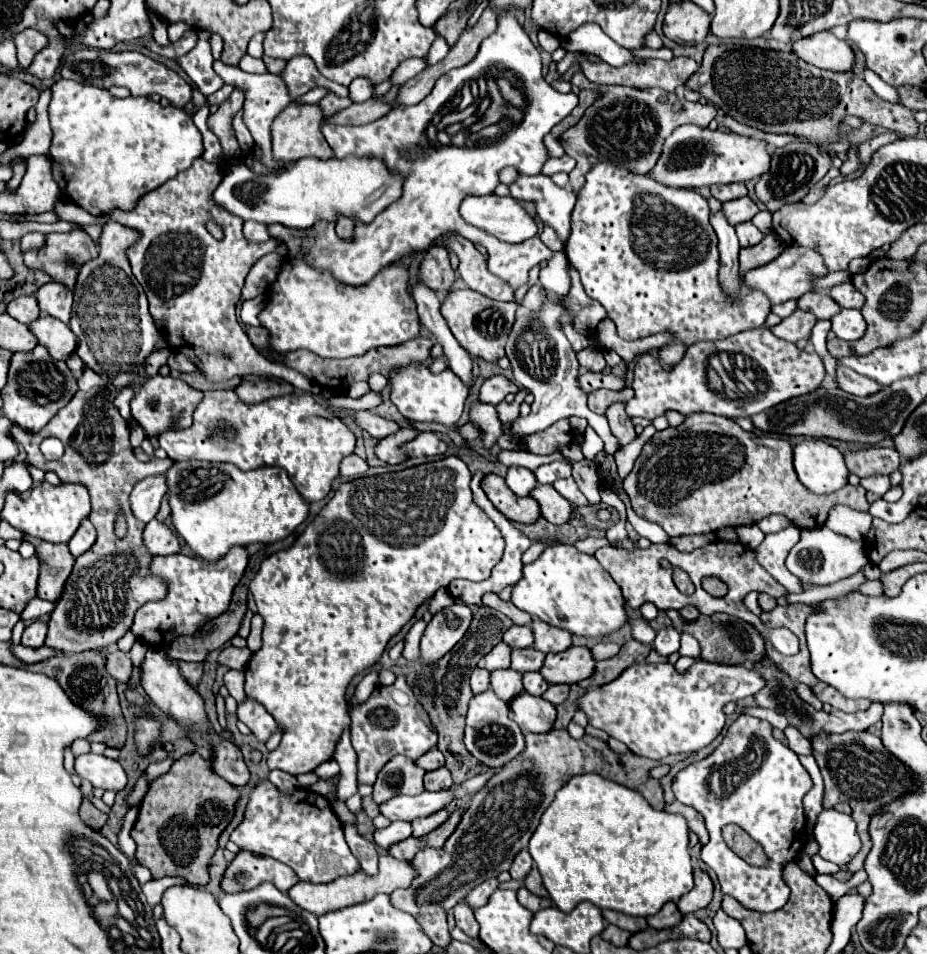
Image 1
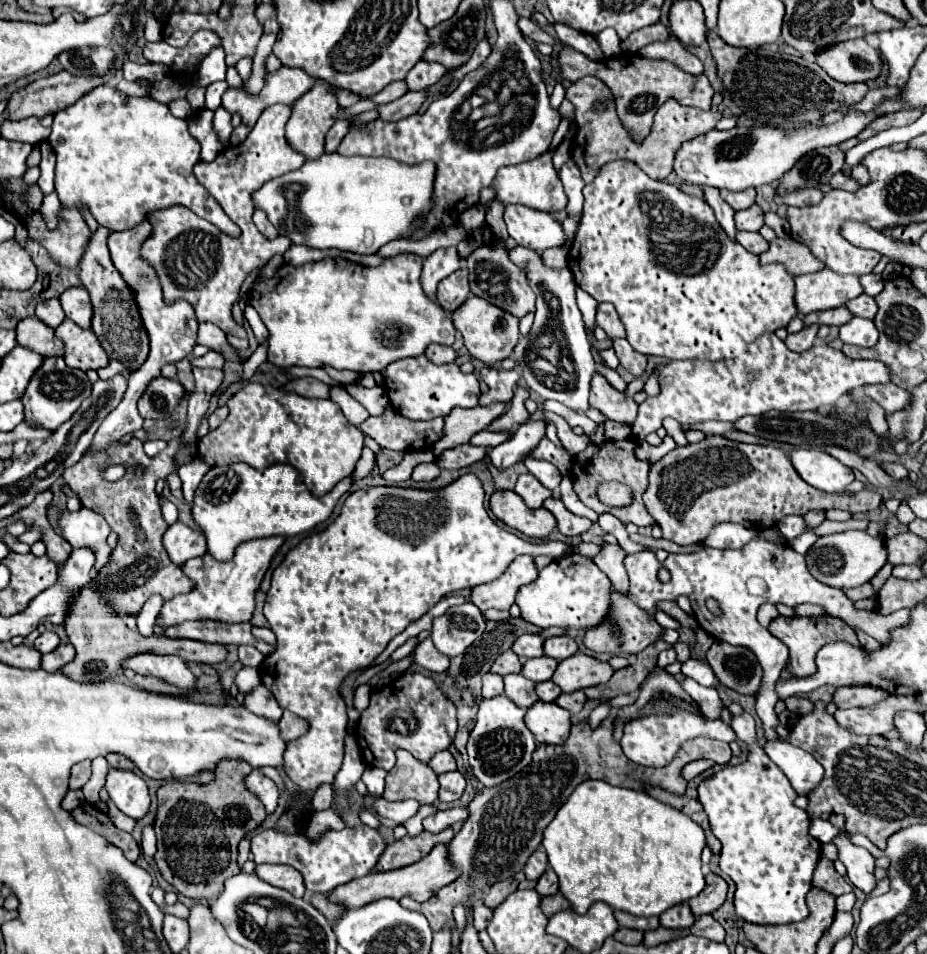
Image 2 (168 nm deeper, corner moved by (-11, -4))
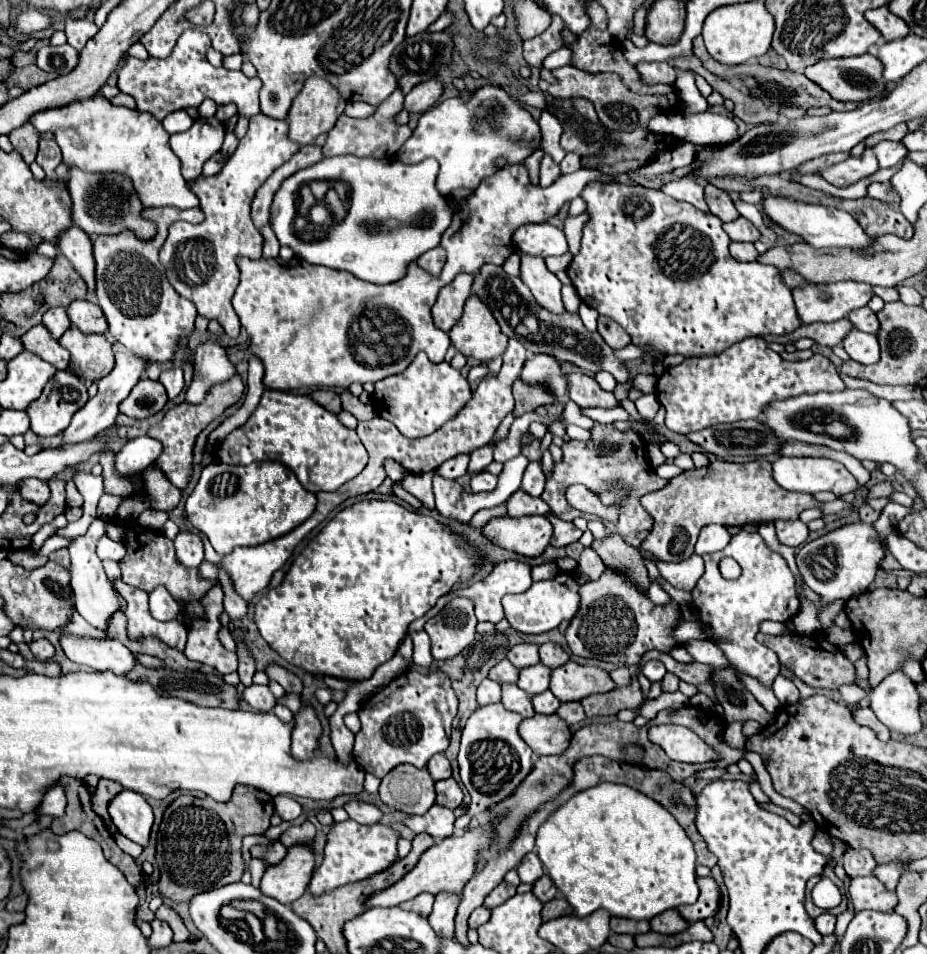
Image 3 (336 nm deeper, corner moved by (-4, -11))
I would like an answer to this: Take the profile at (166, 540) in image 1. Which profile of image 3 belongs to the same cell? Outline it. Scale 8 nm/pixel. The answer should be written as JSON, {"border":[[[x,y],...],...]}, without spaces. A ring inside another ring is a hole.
{"border":[[[181,531],[175,537],[175,549],[177,549],[177,559],[185,567],[199,567],[203,561],[203,541],[197,533],[191,531]]]}

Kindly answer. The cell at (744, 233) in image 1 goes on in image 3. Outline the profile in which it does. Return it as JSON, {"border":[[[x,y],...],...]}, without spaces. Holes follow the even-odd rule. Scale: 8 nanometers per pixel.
{"border":[[[731,243],[729,251],[733,255],[733,259],[737,261],[755,261],[757,259],[757,249],[753,247],[753,243]]]}

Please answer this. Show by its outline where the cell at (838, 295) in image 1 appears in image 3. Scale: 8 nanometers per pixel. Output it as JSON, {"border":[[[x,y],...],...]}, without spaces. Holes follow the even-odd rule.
{"border":[[[861,307],[857,311],[851,311],[849,313],[849,321],[853,323],[855,329],[859,331],[865,331],[865,333],[877,333],[879,331],[879,319],[877,315],[869,309],[869,307]]]}

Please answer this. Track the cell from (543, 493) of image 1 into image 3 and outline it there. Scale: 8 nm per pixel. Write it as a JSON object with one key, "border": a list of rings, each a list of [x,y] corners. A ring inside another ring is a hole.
{"border":[[[549,517],[551,525],[553,525],[553,539],[551,539],[551,545],[553,547],[567,547],[575,541],[579,541],[581,537],[581,531],[573,525],[573,523],[567,523],[567,521],[561,521],[559,517]]]}

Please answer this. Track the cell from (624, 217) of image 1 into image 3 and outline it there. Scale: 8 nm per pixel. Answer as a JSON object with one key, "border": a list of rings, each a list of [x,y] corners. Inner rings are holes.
{"border":[[[587,183],[583,189],[581,197],[587,201],[587,213],[591,215],[589,223],[583,229],[583,239],[581,239],[581,251],[579,255],[573,257],[567,273],[573,281],[575,291],[579,293],[581,301],[585,301],[589,307],[597,309],[601,315],[607,315],[615,319],[633,339],[635,345],[649,345],[655,351],[661,351],[665,355],[685,355],[685,357],[703,357],[703,355],[719,355],[721,351],[729,349],[733,343],[753,337],[753,335],[789,335],[801,325],[801,319],[795,315],[795,303],[791,297],[791,291],[781,283],[781,275],[777,267],[771,265],[761,265],[759,261],[751,263],[739,263],[729,255],[729,237],[723,231],[721,219],[717,219],[711,213],[703,213],[695,209],[693,205],[685,201],[675,201],[669,199],[665,193],[659,189],[647,189],[641,185],[623,185],[623,183]]]}

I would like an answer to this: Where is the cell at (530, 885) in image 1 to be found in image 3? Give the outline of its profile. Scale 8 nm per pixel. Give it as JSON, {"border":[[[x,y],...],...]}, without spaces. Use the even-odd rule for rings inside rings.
{"border":[[[543,875],[541,879],[537,879],[537,881],[533,883],[533,893],[535,893],[537,899],[543,901],[543,903],[547,903],[547,901],[551,901],[551,899],[555,899],[555,897],[559,895],[559,891],[557,891],[557,887],[553,885],[553,881],[549,879],[549,875]]]}

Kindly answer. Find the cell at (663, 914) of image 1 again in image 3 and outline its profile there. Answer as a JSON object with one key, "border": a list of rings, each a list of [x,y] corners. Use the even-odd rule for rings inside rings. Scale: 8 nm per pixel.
{"border":[[[669,909],[657,917],[653,917],[651,921],[651,931],[663,933],[663,935],[673,935],[673,933],[681,933],[683,929],[687,929],[687,921],[679,915],[677,909]]]}

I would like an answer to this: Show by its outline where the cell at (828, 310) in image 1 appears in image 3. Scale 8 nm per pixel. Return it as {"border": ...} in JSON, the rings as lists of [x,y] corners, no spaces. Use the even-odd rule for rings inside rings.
{"border":[[[841,319],[841,321],[833,321],[833,323],[813,323],[813,325],[801,325],[797,327],[797,331],[789,333],[785,339],[787,341],[795,341],[795,339],[801,339],[801,337],[809,337],[813,339],[815,343],[819,345],[827,345],[827,347],[835,347],[839,345],[845,335],[853,329],[853,325],[849,323],[849,319]]]}

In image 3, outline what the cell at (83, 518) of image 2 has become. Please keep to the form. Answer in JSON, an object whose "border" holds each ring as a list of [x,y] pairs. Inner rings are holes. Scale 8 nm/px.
{"border":[[[95,519],[89,525],[89,531],[85,535],[73,539],[73,543],[69,545],[69,553],[71,553],[71,587],[73,587],[73,595],[75,595],[77,613],[99,631],[107,629],[109,619],[113,617],[113,613],[121,611],[121,601],[117,599],[115,591],[111,589],[111,583],[109,583],[109,579],[103,571],[101,559],[95,553],[95,543],[101,535],[105,535],[105,523],[101,519]]]}

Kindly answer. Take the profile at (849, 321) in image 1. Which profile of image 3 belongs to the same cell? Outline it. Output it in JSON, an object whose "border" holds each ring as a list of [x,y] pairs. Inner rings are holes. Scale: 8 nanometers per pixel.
{"border":[[[851,329],[851,333],[843,339],[843,347],[857,363],[871,365],[879,361],[879,341],[875,335]]]}

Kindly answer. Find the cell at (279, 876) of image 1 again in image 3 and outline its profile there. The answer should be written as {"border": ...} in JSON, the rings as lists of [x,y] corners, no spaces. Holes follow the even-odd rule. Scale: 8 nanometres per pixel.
{"border":[[[299,845],[291,847],[279,865],[273,865],[263,873],[263,879],[261,879],[263,895],[273,897],[285,905],[293,903],[295,899],[299,899],[305,893],[305,889],[309,885],[309,875],[313,875],[313,865],[315,865],[315,853],[311,847],[299,847]]]}

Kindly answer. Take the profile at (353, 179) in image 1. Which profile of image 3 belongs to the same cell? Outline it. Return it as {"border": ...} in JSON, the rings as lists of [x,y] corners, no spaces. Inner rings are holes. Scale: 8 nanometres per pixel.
{"border":[[[353,155],[321,159],[319,163],[301,169],[283,181],[281,189],[275,193],[273,199],[271,225],[279,243],[291,247],[295,255],[307,259],[311,265],[323,265],[337,271],[347,271],[357,279],[369,283],[395,283],[397,279],[405,277],[409,263],[413,263],[419,255],[439,245],[441,235],[451,225],[453,209],[449,201],[435,187],[437,173],[439,173],[439,163],[435,159],[425,159],[415,165],[405,165],[399,159],[373,159],[373,157],[353,157]],[[317,179],[343,181],[349,185],[349,209],[341,221],[335,221],[333,213],[325,203],[315,203],[311,209],[301,209],[299,189]]]}

